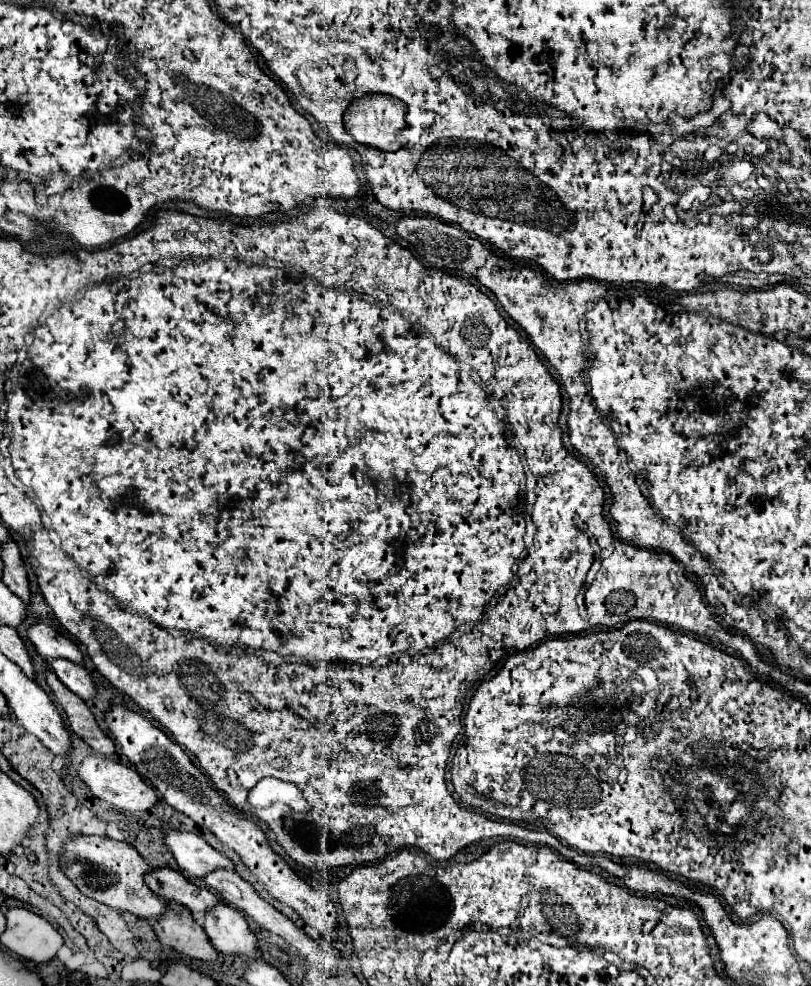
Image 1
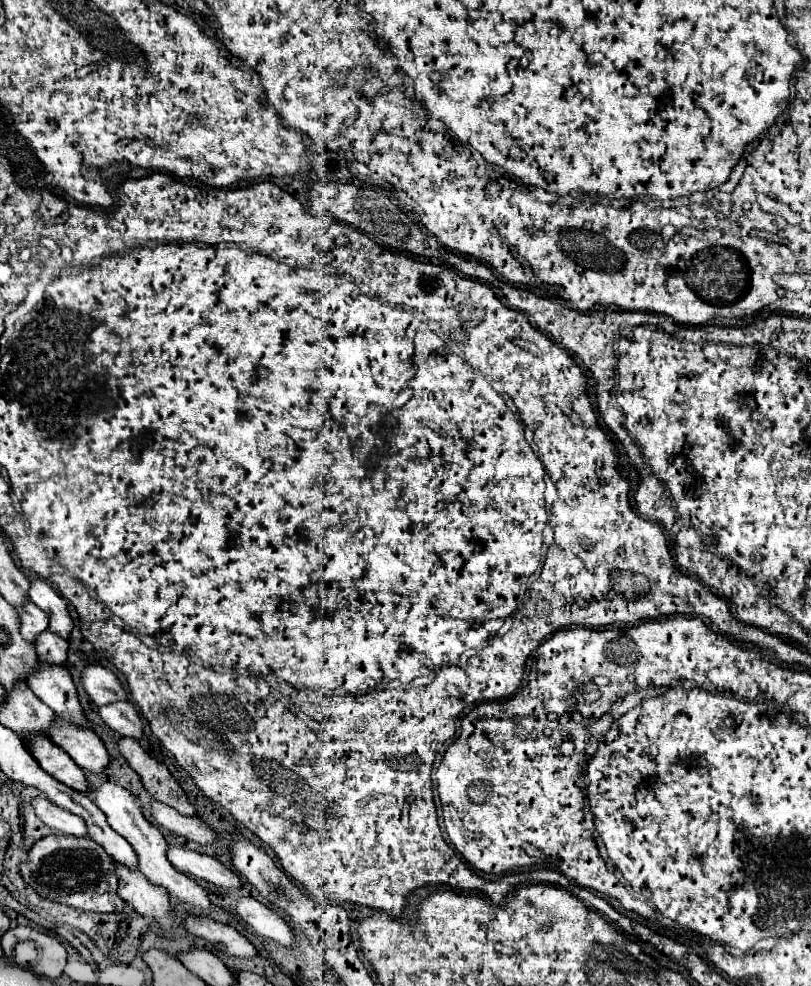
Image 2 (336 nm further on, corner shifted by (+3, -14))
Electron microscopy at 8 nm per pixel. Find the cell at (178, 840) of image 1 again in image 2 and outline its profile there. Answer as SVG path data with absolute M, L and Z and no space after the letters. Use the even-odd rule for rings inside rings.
M243 897L237 901L235 911L241 915L241 919L255 929L257 935L277 941L283 947L295 945L295 931L289 927L277 913L261 905L259 901L251 897Z

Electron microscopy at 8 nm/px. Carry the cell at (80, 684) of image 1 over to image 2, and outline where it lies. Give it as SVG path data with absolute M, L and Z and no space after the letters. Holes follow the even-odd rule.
M119 701L119 703L99 707L99 715L119 735L133 737L133 739L143 737L143 723L141 723L141 717L139 717L133 703Z

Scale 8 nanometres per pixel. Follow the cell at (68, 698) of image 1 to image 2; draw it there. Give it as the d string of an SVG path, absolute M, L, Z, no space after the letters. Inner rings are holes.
M123 737L119 741L119 751L127 759L127 763L139 773L145 789L157 801L177 809L181 815L197 815L195 807L189 803L187 795L179 787L177 779L171 775L171 771L165 765L161 765L157 759L147 755L135 739Z

